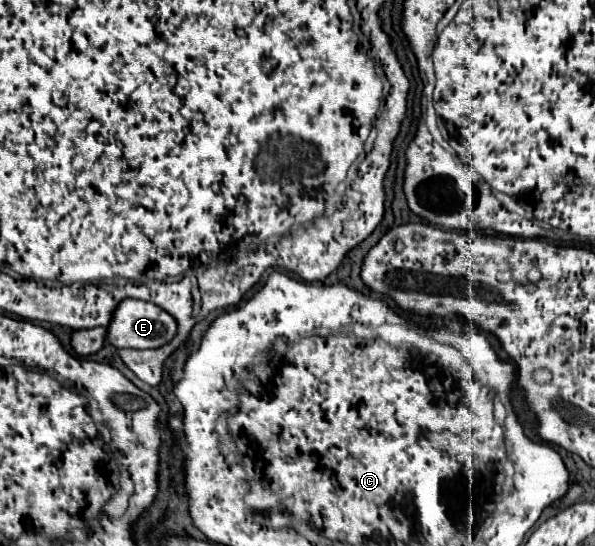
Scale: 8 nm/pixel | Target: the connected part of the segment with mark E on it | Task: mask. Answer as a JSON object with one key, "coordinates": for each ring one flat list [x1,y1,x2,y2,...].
{"coordinates":[[125,299,119,303,107,331,107,341,117,349,159,349,177,335,177,321,159,305,139,299]]}

